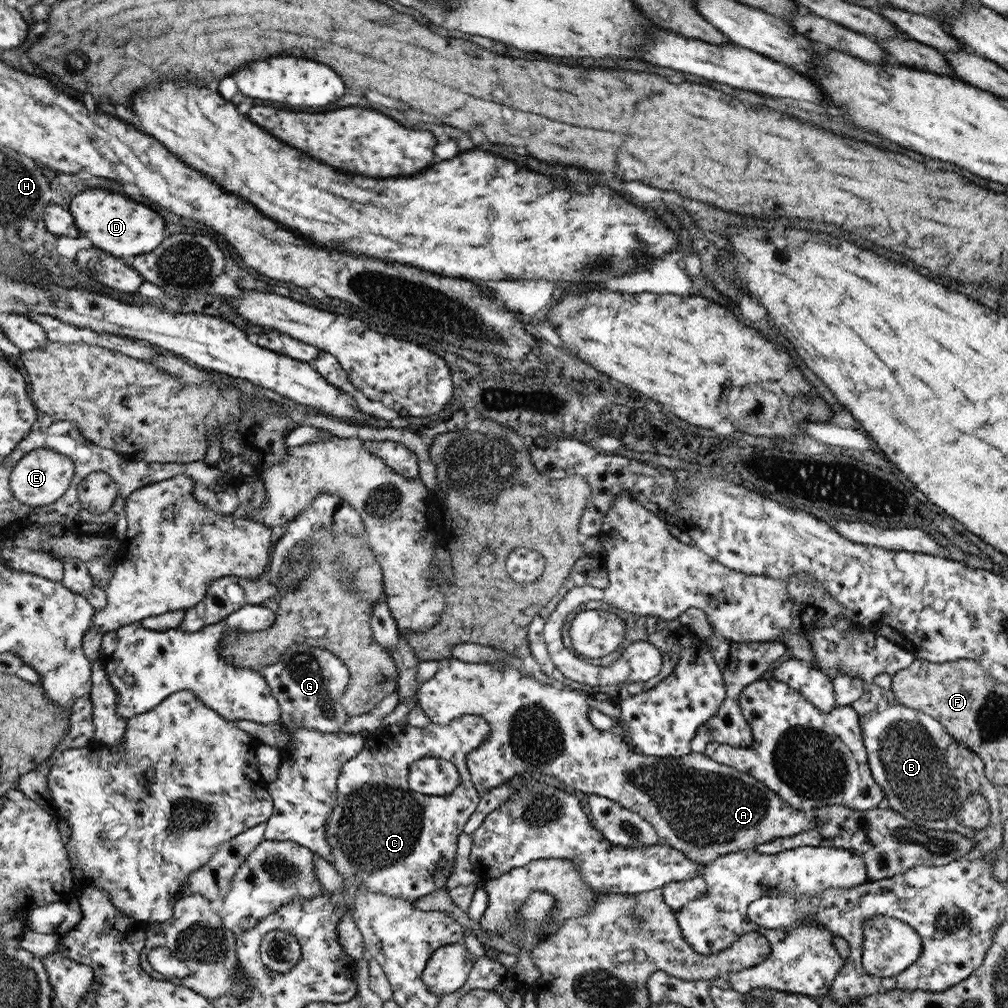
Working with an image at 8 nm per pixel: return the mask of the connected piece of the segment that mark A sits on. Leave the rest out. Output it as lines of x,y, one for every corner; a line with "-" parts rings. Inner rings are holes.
450,657
440,660
438,662
438,669
435,674
433,674
433,677
419,683
417,705
421,707
424,715
433,724
443,725
451,723
453,719
456,719
461,715
477,715
487,722
489,725
487,739
481,742
481,744
473,749
473,751
468,752
467,755
468,772
471,774
473,788
476,788
478,794
483,794
492,790
492,788
495,788
496,786
503,785
505,781
511,778
511,776
515,776
515,774
523,774
523,772
539,772
539,774
555,777
557,781
561,782
561,784
564,784
571,789
573,788
575,791
608,797
609,800
615,801
616,804
623,806
625,809
640,814
646,821
652,824
654,829
656,829
657,836
660,837
660,844
669,845
671,848
677,849
686,857
689,857
689,860
697,862
697,864
704,867
711,864
718,856
749,850
757,845
768,843
775,839
799,834
800,832
805,832
806,830
813,828
819,823
818,818
813,817
815,811
803,812
789,808
783,800
779,800
779,796
775,796
762,782
755,780
753,777
749,776
749,774
717,764
716,761
710,760
701,752
690,752
688,755
679,758
661,758
655,756
641,756
640,753
631,751
627,748
627,744
621,740
619,735
608,731
597,730
597,728
593,727
591,719
589,719
588,716
588,706
585,705
585,700
580,691
569,688
558,689
549,686
548,684
543,684
541,681
538,681
533,677
528,677
525,673
513,668
512,665
505,661
469,663
468,661
455,660

